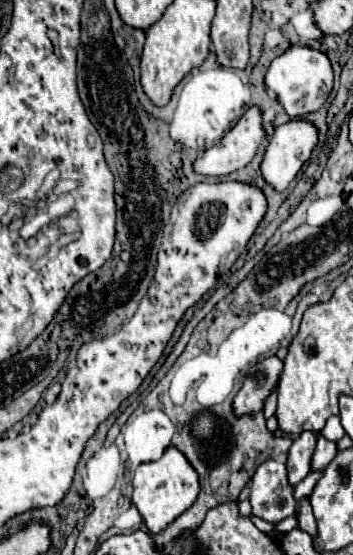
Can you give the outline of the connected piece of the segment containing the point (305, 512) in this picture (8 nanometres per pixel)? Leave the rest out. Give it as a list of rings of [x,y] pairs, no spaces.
[[[304,496],[298,500],[298,512],[296,512],[296,520],[298,520],[298,528],[314,534],[314,514],[310,510],[310,500]]]

